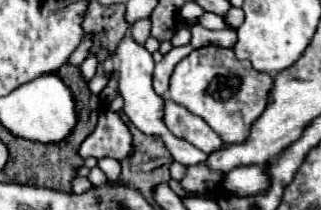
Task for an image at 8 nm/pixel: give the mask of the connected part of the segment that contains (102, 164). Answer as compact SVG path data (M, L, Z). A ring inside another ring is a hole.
M101 158L97 166L99 166L99 168L105 172L105 176L107 176L107 182L109 182L111 186L117 186L117 184L121 182L121 178L119 178L121 164L119 164L117 160L113 160L113 158Z

